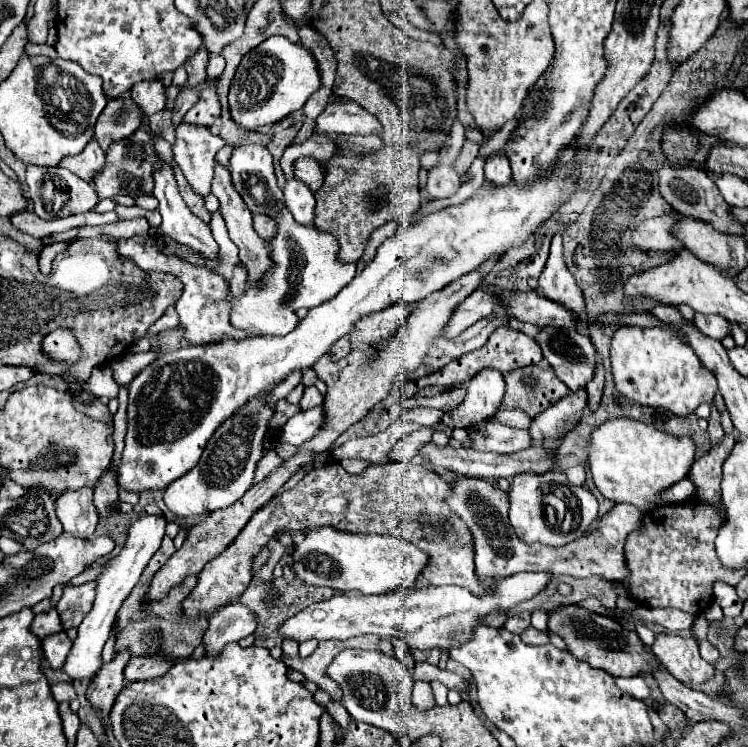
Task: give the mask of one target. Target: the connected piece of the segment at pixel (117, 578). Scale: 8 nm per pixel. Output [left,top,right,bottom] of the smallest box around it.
[61,516,163,682]

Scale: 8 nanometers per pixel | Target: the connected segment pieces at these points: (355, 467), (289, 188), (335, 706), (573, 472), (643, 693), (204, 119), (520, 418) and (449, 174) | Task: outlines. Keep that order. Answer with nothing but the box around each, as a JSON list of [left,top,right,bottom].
[[341,460,371,474],[283,178,315,222],[327,699,351,728],[565,466,585,486],[615,678,651,700],[183,84,221,126],[491,410,531,430],[426,122,465,199]]

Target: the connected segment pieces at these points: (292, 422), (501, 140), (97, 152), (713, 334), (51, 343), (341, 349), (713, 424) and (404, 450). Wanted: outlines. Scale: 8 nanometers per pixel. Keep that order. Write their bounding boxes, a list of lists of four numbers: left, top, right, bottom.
[[279,406,321,446],[479,119,519,156],[61,138,105,184],[695,314,731,340],[45,330,79,362],[332,335,351,361],[708,403,724,446],[387,426,433,462]]

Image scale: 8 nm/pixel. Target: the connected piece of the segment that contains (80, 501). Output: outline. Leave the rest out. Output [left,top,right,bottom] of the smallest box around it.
[57,490,99,538]

